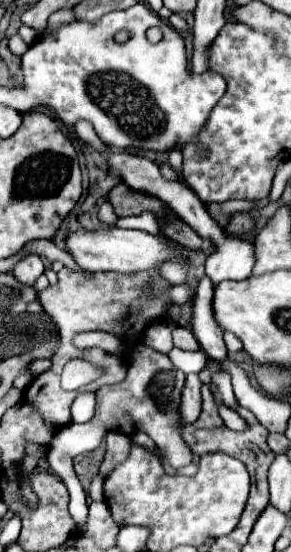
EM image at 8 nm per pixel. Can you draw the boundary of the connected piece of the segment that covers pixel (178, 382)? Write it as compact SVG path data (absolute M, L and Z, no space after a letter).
M145 344L135 346L127 362L129 362L127 378L117 386L103 386L97 392L97 408L95 408L93 420L85 424L69 424L59 428L53 436L51 450L47 454L51 470L65 482L71 494L69 512L73 520L77 522L79 532L83 532L87 526L87 502L85 502L85 490L81 482L75 478L75 474L69 474L69 458L95 450L107 432L121 432L127 436L133 436L135 432L145 432L153 438L153 442L157 444L157 450L165 452L173 468L179 468L191 462L191 450L189 446L185 446L177 426L179 400L181 400L181 390L185 384L185 374L177 370L173 362L169 362L167 354L161 354Z

